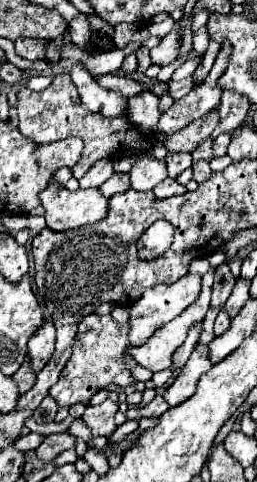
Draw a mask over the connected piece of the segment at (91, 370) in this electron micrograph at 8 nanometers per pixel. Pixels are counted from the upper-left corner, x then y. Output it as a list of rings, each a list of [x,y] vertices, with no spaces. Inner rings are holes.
[[[87,315],[79,323],[79,331],[73,343],[73,355],[69,357],[65,369],[61,371],[59,381],[49,389],[49,395],[57,401],[59,407],[71,407],[73,403],[87,403],[93,393],[97,393],[101,387],[115,383],[121,387],[127,387],[135,383],[135,379],[129,373],[129,367],[123,361],[123,353],[129,347],[127,341],[129,327],[119,327],[111,315]]]

